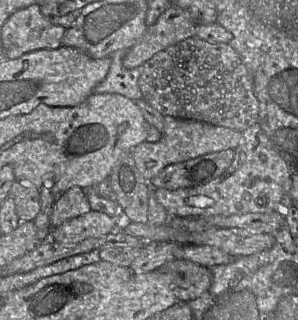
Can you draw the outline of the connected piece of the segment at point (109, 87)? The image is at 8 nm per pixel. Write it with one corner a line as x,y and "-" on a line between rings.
117,51
108,56
111,58
110,69
105,79
93,89
93,94
120,94
134,101
143,98
138,84
142,66
126,69
122,62
125,53

